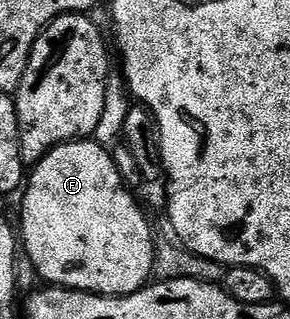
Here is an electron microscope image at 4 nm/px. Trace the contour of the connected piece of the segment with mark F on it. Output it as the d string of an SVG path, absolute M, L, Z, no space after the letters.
M96 139L67 141L64 145L51 149L31 170L23 193L24 206L20 209L18 233L22 238L23 252L30 259L30 263L34 263L36 276L41 282L62 289L81 289L84 293L101 293L103 297L121 297L122 295L130 295L134 291L143 289L145 285L153 280L156 267L156 242L154 240L154 232L152 233L151 227L148 226L148 217L140 210L139 203L132 198L133 190L124 184L122 175L118 175L118 167L114 163L111 152L107 148L104 150L96 142Z

